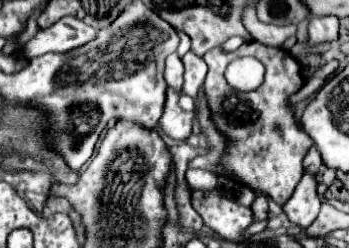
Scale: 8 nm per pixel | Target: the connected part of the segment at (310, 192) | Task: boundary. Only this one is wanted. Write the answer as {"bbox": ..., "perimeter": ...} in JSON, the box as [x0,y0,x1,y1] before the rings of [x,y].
{"bbox":[282,172,320,228],"perimeter":[[[308,172],[304,174],[304,178],[296,186],[292,198],[284,204],[282,210],[288,214],[288,218],[294,224],[298,224],[302,228],[308,228],[316,220],[316,216],[320,212],[320,198],[316,194],[316,180],[312,174],[308,174]]]}

